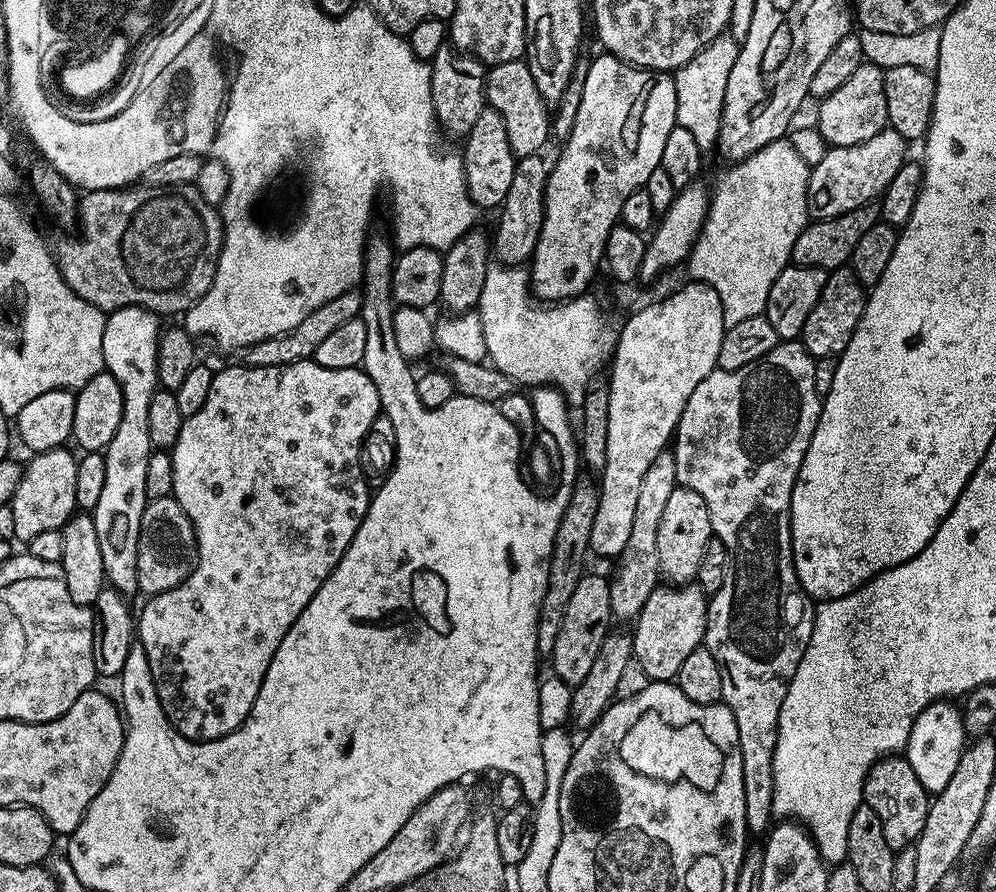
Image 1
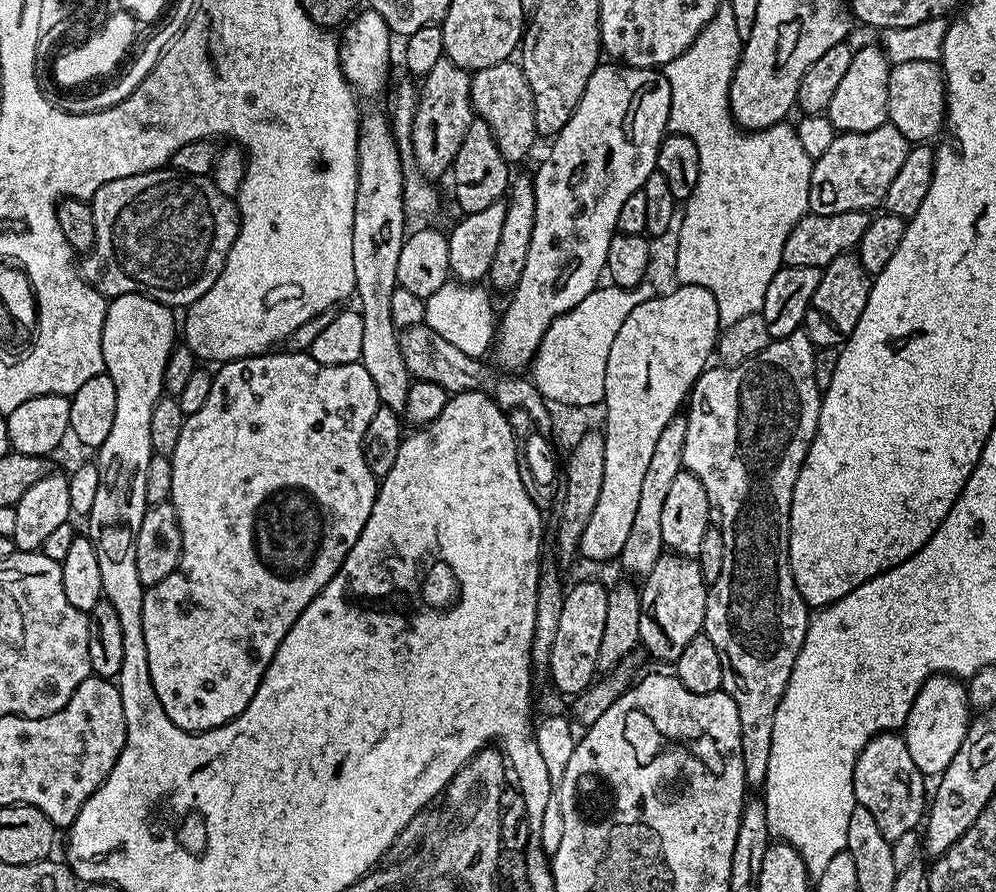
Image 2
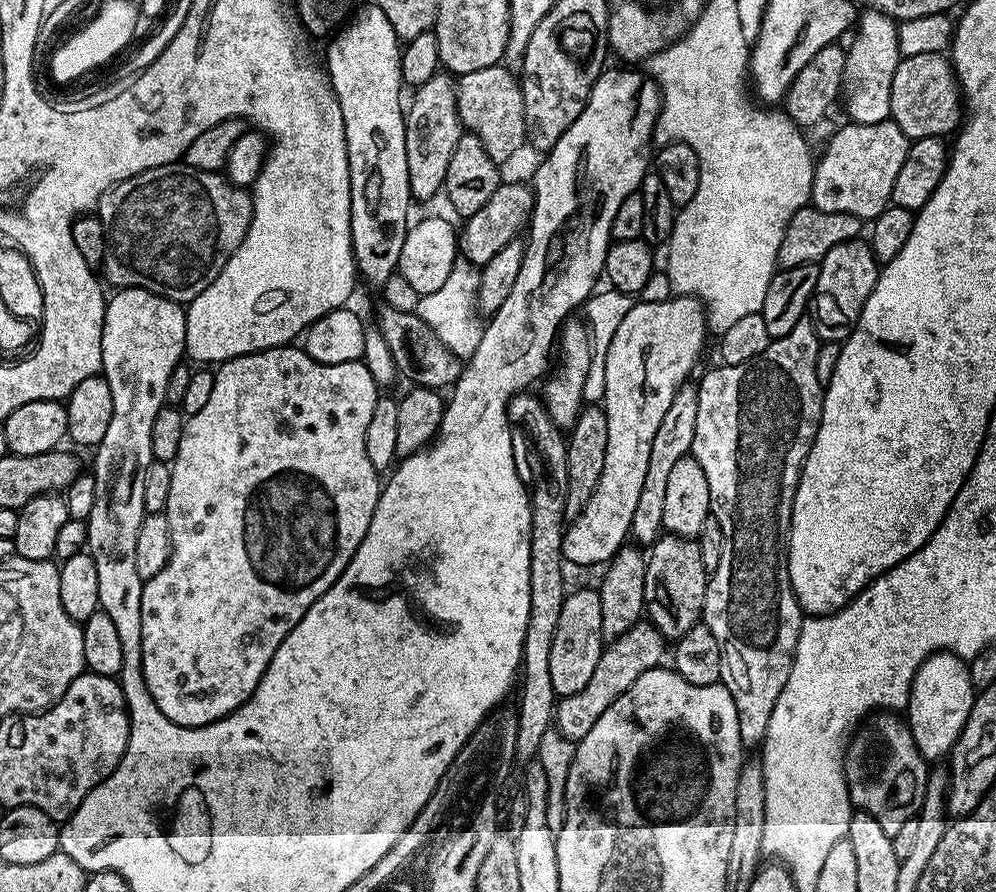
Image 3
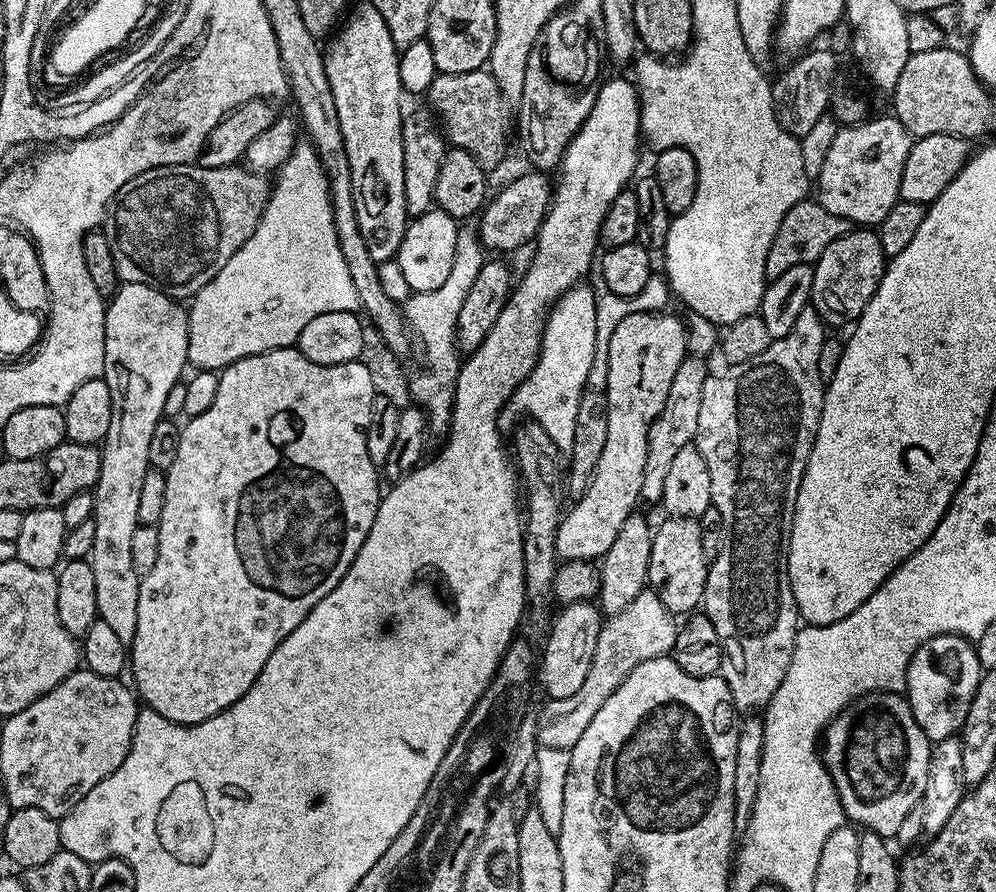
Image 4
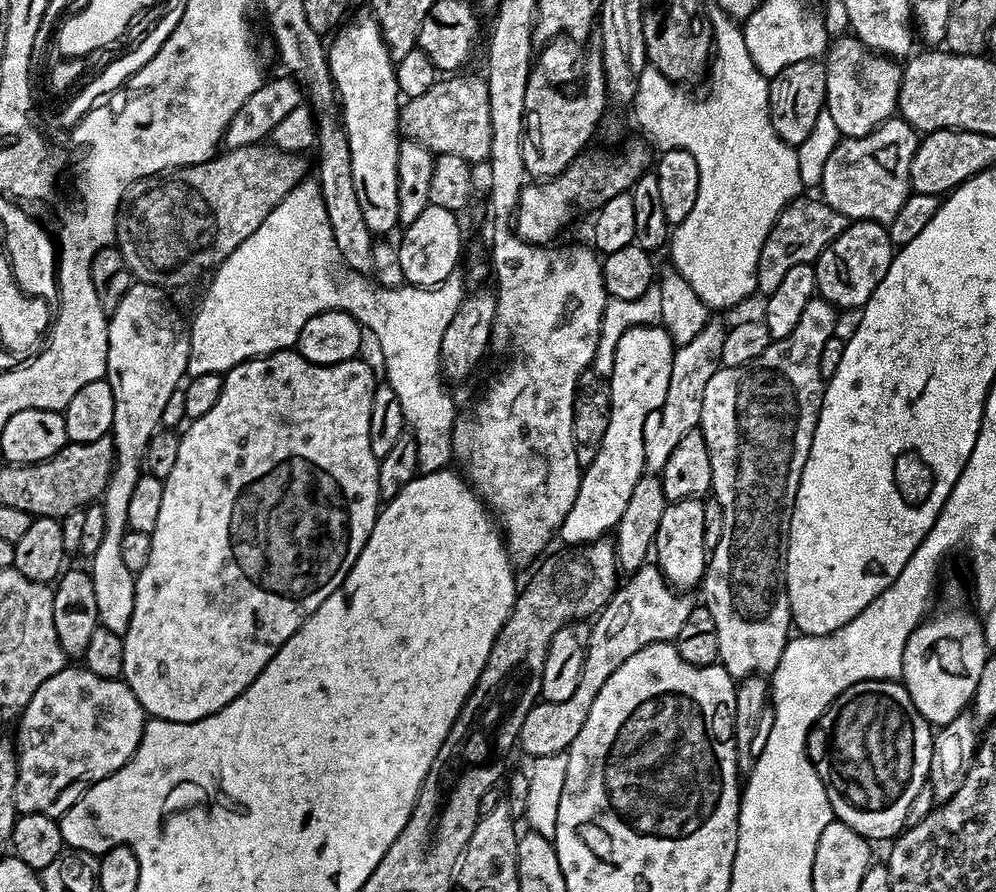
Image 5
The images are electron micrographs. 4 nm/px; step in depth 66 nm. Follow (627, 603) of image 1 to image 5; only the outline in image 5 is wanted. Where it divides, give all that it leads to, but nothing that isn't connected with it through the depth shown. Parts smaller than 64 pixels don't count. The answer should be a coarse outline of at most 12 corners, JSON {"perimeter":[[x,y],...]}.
{"perimeter":[[725,325],[677,347],[659,413],[646,418],[644,466],[661,472],[699,429]]}

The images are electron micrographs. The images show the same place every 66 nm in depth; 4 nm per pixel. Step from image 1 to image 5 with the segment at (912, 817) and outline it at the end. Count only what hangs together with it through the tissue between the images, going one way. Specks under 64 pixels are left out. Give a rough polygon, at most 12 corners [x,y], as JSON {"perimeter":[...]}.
{"perimeter":[[900,680],[850,686],[808,735],[832,815],[891,841],[933,725]]}

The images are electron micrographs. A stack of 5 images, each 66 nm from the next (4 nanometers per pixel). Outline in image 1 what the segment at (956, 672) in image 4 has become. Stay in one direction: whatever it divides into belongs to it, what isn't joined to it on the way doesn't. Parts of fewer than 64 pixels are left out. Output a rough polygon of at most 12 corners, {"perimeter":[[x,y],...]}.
{"perimeter":[[936,700],[914,722],[906,758],[930,794],[966,747],[964,713]]}

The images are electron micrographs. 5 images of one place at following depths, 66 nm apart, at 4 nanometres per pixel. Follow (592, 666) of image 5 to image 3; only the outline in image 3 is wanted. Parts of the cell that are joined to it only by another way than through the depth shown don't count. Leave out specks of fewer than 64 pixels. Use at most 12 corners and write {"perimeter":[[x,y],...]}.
{"perimeter":[[637,622],[611,641],[578,694],[557,699],[555,731],[579,742],[646,670],[664,637]]}

